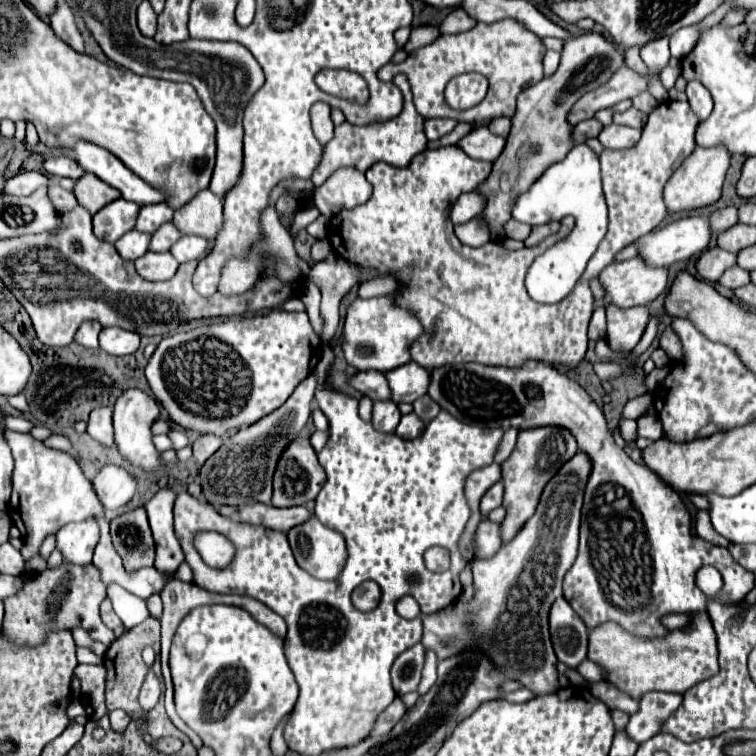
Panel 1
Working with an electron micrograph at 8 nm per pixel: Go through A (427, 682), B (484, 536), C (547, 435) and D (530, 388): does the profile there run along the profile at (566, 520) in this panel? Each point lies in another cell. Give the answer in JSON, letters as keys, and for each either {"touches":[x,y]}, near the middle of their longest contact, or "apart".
{"A":{"touches":[434,652]},"B":{"touches":[489,556]},"C":{"touches":[539,498]},"D":{"touches":[580,517]}}

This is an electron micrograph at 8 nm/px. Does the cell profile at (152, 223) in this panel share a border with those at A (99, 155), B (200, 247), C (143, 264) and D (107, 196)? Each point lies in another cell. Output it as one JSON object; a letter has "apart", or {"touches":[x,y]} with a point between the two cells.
{"A":{"touches":[152,203]},"B":"apart","C":"apart","D":"apart"}

